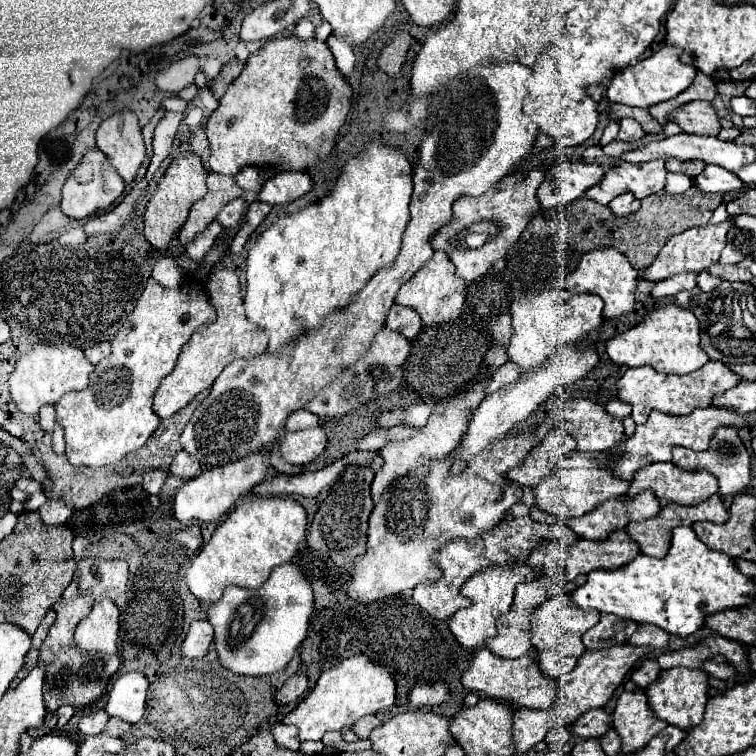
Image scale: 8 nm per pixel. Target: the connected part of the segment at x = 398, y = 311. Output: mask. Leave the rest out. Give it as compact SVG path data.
M394 304L388 312L388 318L386 318L386 326L398 334L402 334L404 338L412 340L420 326L422 326L422 320L420 316L412 310L412 308L406 308L402 304Z

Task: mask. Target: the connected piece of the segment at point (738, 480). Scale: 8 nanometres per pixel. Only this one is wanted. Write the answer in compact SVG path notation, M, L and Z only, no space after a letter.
M720 426L710 442L710 448L704 450L704 452L696 452L696 450L690 450L690 448L684 448L684 446L674 446L672 450L674 458L672 462L684 470L694 470L694 468L706 468L710 470L718 482L720 482L720 488L718 492L720 494L736 494L740 490L744 490L750 482L750 454L748 450L744 448L740 436L738 436L738 430L734 426Z

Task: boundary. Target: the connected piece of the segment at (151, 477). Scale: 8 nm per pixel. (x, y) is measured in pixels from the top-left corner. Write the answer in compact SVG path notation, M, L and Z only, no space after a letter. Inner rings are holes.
M148 470L142 474L142 478L144 478L142 486L146 492L160 492L162 484L168 478L168 470Z

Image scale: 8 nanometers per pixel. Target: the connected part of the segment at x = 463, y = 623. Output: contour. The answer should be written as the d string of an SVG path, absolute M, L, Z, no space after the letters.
M510 564L510 566L492 566L468 578L460 594L470 600L470 606L458 610L458 614L454 614L450 620L450 630L454 632L456 640L464 648L478 648L486 638L492 638L496 634L496 620L510 610L516 584L532 582L538 578L538 574L540 570L532 570L528 564Z

